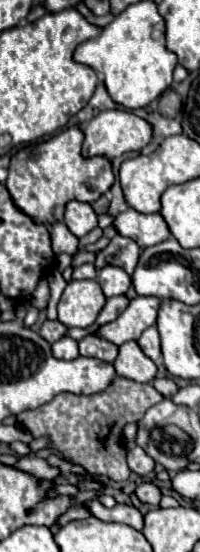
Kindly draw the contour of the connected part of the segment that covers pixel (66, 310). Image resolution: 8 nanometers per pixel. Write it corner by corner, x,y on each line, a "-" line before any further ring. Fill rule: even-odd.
72,280
62,292
58,320
68,328
88,328
100,314
106,298
96,280

